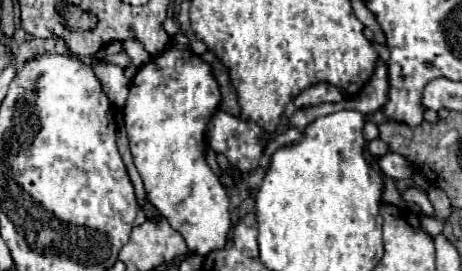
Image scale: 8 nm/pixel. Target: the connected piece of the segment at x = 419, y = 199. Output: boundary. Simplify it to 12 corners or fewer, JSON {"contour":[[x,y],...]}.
{"contour":[[408,188],[406,202],[416,204],[426,216],[436,216],[426,192]]}

